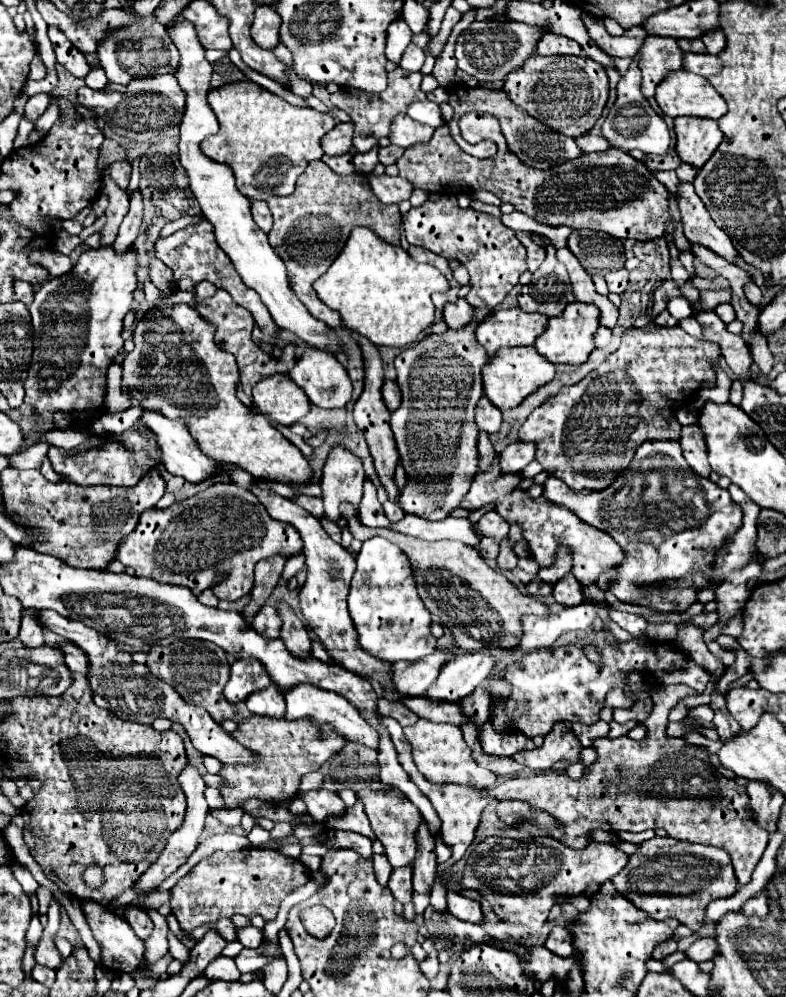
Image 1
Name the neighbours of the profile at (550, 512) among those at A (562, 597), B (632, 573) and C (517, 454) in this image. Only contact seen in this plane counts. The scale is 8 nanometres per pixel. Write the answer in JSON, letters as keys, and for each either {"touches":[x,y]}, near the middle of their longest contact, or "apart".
{"A":{"touches":[576,579]},"B":{"touches":[589,524]},"C":{"touches":[504,469]}}

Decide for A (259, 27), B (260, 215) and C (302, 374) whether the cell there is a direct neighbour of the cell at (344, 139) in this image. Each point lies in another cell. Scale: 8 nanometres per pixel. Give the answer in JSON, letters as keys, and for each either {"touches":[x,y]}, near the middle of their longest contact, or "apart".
{"A":"apart","B":"apart","C":"apart"}

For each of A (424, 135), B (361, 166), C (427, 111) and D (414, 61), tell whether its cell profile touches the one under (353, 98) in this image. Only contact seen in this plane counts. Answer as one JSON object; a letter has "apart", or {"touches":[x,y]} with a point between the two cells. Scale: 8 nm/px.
{"A":{"touches":[392,119]},"B":{"touches":[367,151]},"C":{"touches":[413,102]},"D":{"touches":[408,70]}}

